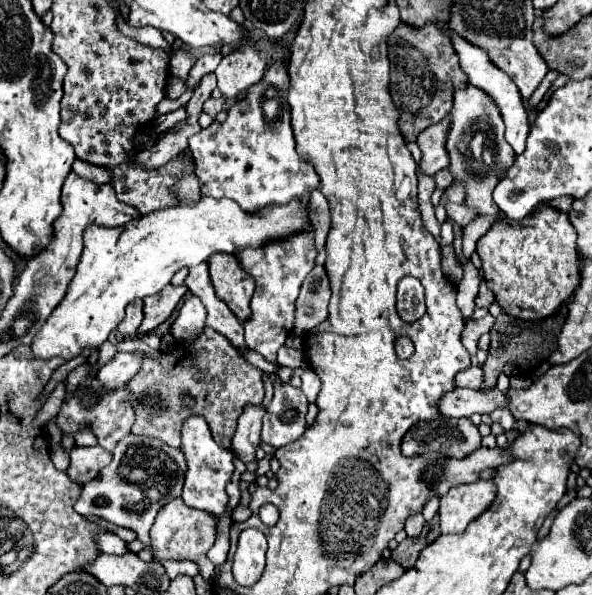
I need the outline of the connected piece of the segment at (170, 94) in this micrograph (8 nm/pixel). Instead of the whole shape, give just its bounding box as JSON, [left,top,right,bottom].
[166,75,186,99]

